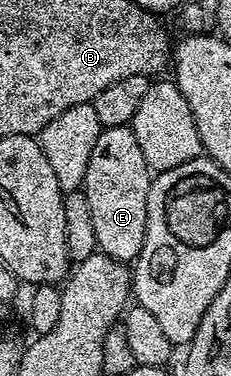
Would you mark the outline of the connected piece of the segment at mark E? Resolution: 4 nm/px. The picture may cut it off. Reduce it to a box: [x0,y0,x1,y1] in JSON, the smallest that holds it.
[82,125,152,264]

